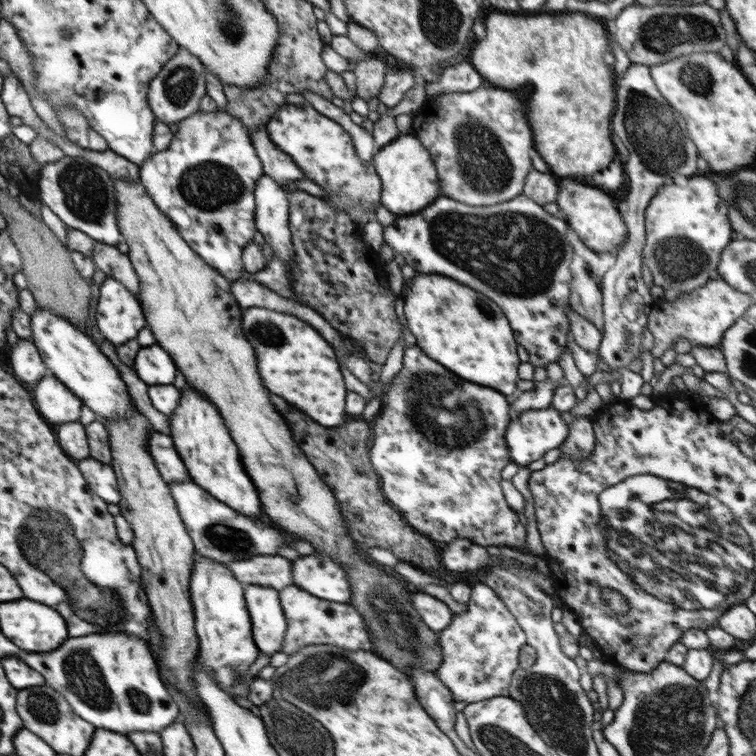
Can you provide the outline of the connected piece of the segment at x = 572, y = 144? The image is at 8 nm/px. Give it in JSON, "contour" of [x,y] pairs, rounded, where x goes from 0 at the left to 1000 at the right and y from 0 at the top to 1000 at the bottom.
{"contour":[[[759,16],[759,19],[738,19],[738,21],[675,21],[675,19],[646,19],[643,24],[643,48],[635,52],[630,58],[630,63],[624,66],[624,87],[638,99],[640,106],[644,106],[653,114],[661,114],[667,119],[681,122],[688,119],[688,114],[698,114],[701,119],[701,130],[696,132],[698,140],[698,161],[704,167],[706,175],[706,188],[709,188],[709,198],[714,201],[714,206],[720,209],[720,214],[730,222],[733,230],[738,233],[783,233],[788,228],[796,228],[799,222],[807,220],[810,209],[812,209],[812,190],[807,185],[807,156],[812,151],[812,104],[813,98],[810,98],[810,90],[799,82],[799,71],[806,69],[807,61],[804,42],[799,38],[796,32],[780,26],[778,21],[772,21],[769,16]]]}

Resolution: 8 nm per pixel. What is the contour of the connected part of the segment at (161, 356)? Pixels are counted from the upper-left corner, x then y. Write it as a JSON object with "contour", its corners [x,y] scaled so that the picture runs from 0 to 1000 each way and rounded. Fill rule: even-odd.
{"contour":[[[208,455],[185,459],[177,489],[194,509],[229,508],[235,492],[229,474]]]}

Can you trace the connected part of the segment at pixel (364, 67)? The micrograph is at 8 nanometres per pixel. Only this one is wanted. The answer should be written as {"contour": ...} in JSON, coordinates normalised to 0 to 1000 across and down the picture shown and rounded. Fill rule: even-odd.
{"contour":[[[495,75],[471,83],[467,97],[471,102],[471,127],[487,132],[499,128],[508,114],[511,86]]]}

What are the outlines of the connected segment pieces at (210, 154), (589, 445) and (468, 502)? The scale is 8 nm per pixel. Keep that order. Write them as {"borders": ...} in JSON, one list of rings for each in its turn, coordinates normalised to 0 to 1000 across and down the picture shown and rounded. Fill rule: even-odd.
{"borders":[[[[296,146],[259,147],[237,161],[235,175],[229,177],[222,197],[204,201],[184,222],[184,230],[192,254],[206,274],[231,296],[238,312],[272,349],[304,373],[325,364],[320,335],[340,306],[336,253],[347,224],[344,209],[319,159]]],[[[767,552],[753,563],[753,575],[742,589],[742,601],[770,607],[786,595],[787,571],[783,554]]],[[[549,455],[536,460],[532,489],[521,497],[516,511],[508,511],[505,530],[508,532],[504,540],[505,545],[503,545],[501,554],[495,558],[495,566],[492,566],[495,587],[492,587],[492,593],[488,597],[488,604],[493,620],[505,635],[504,647],[508,656],[530,677],[534,688],[553,705],[566,709],[567,713],[579,714],[579,717],[595,717],[598,712],[622,712],[624,717],[638,722],[660,724],[663,721],[673,721],[679,726],[685,722],[690,724],[696,717],[696,693],[688,692],[685,679],[672,669],[663,644],[664,620],[677,610],[668,583],[671,563],[676,558],[673,548],[676,537],[669,530],[669,522],[661,521],[661,519],[656,519],[651,513],[638,513],[632,508],[622,508],[619,503],[608,503],[608,497],[598,495],[585,481],[577,481],[566,471],[561,471],[561,464]]]]}

